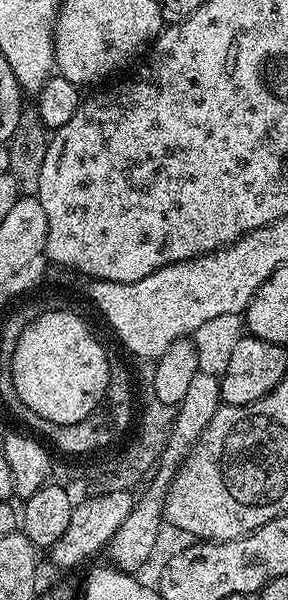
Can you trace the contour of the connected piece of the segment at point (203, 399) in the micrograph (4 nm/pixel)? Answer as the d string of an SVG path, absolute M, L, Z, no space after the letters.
M197 371L195 377L191 379L190 385L186 388L186 397L178 405L172 420L172 428L168 430L168 440L160 454L160 462L154 468L151 476L152 484L144 491L144 496L135 500L132 512L122 521L118 533L109 541L106 548L106 555L109 555L111 566L118 571L129 573L139 572L139 567L144 567L148 563L148 558L156 551L156 542L160 539L160 527L162 528L162 512L164 509L164 499L168 495L168 488L172 485L172 480L176 478L177 471L184 464L184 459L188 452L196 446L202 437L206 425L218 413L222 406L220 397L220 381L216 375Z

